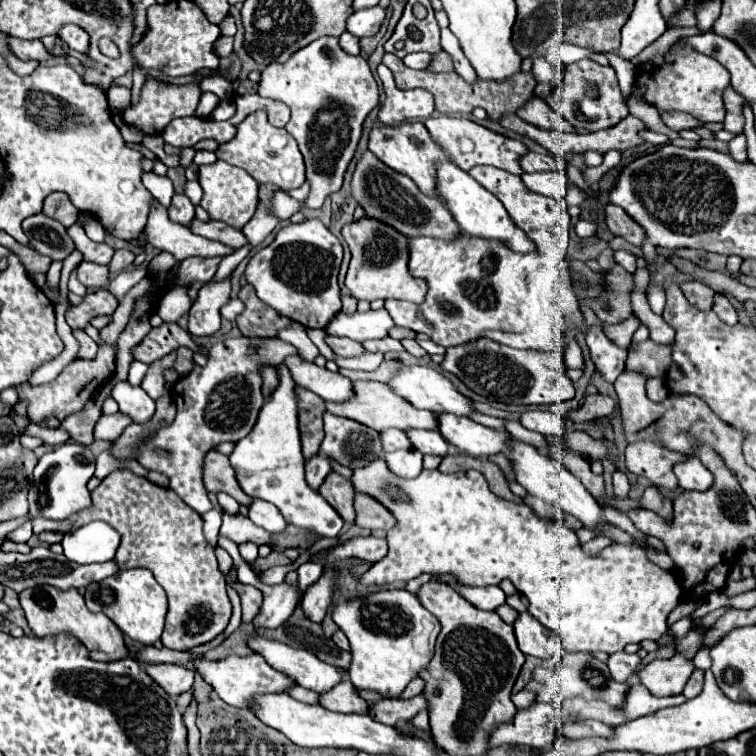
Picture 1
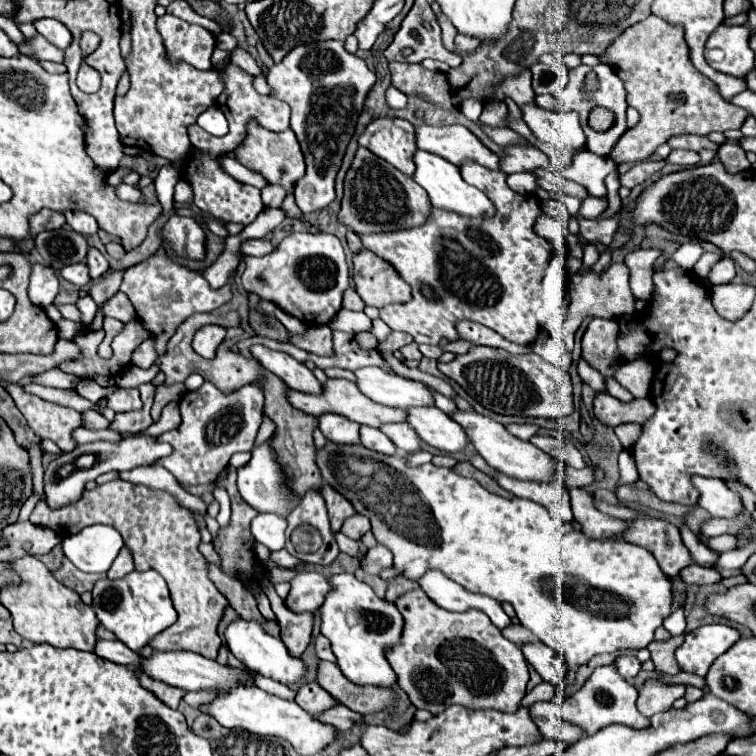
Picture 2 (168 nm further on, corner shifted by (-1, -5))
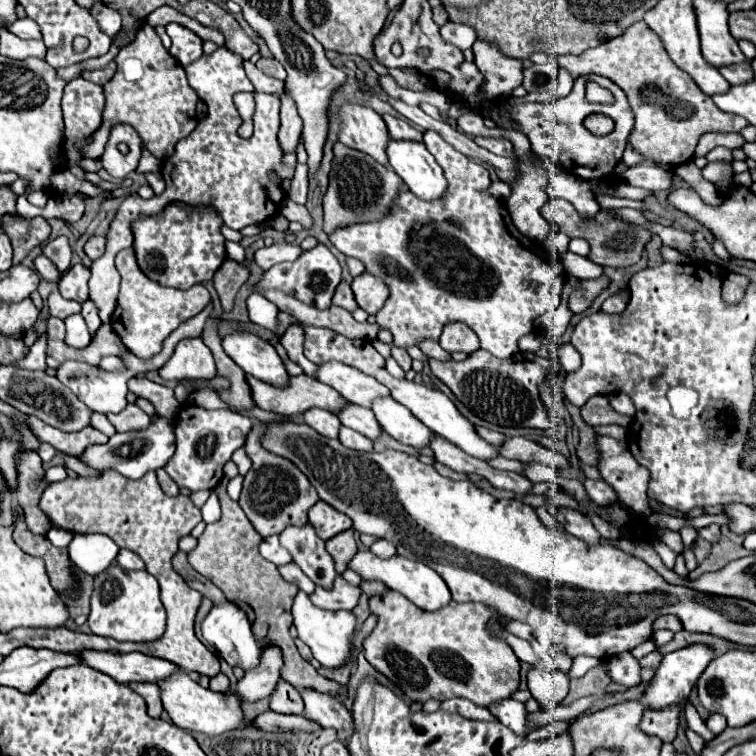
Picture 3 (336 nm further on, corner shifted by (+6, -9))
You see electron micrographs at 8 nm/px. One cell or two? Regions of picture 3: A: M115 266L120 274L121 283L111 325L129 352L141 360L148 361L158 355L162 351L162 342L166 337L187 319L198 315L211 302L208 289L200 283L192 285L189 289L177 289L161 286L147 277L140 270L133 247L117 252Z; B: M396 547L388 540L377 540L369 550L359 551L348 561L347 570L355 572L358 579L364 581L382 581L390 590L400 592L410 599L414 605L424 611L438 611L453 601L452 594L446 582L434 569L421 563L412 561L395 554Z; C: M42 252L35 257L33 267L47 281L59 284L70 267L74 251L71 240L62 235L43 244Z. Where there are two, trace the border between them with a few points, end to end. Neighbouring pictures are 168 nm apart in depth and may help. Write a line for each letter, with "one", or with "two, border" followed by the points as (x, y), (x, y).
A: one
B: two, border (369, 549), (382, 558), (388, 558), (395, 554)
C: two, border (41, 254), (52, 263), (63, 273)

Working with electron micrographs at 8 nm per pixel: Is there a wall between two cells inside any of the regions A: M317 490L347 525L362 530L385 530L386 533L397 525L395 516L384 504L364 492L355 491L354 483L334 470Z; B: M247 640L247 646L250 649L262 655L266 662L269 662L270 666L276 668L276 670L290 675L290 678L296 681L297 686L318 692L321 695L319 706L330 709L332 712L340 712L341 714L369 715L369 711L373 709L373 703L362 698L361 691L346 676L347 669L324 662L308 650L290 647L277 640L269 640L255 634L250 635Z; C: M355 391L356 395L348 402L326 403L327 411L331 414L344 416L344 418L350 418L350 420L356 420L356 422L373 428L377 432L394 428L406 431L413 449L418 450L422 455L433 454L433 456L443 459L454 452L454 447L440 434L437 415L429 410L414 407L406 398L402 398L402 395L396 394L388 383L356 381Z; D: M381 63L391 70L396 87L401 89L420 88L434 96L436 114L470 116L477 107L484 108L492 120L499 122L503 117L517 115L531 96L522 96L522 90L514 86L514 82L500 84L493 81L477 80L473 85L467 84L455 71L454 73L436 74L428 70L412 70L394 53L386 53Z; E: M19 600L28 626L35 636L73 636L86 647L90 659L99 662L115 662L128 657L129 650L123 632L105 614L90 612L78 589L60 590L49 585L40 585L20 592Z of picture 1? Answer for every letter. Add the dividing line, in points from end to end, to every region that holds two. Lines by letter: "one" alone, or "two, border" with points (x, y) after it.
A: two, border (355, 491), (353, 501), (354, 524)
B: two, border (346, 676), (331, 689), (320, 694)
C: two, border (406, 431), (412, 428), (438, 431)
D: one
E: one

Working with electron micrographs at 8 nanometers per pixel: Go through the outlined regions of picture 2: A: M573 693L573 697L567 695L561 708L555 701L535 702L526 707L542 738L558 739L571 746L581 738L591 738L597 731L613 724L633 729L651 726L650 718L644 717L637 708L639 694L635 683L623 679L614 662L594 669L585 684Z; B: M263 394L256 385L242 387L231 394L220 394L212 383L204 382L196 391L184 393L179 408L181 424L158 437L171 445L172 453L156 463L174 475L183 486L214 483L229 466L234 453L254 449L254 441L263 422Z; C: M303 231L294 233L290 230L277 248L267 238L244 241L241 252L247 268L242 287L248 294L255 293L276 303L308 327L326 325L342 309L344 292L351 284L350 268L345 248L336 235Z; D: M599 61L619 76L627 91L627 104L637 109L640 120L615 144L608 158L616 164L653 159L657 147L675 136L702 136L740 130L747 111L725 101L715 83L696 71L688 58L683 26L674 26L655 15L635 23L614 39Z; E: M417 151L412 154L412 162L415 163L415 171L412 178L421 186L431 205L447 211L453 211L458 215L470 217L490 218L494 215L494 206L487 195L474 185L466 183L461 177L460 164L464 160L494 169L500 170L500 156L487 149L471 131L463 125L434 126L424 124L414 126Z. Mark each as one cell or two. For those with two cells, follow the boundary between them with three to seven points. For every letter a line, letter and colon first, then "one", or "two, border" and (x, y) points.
A: two, border (560, 708), (561, 717), (568, 723), (575, 725), (582, 737)
B: one
C: two, border (275, 249), (262, 256), (245, 255), (243, 257)
D: one
E: two, border (418, 148), (429, 150), (459, 166)

